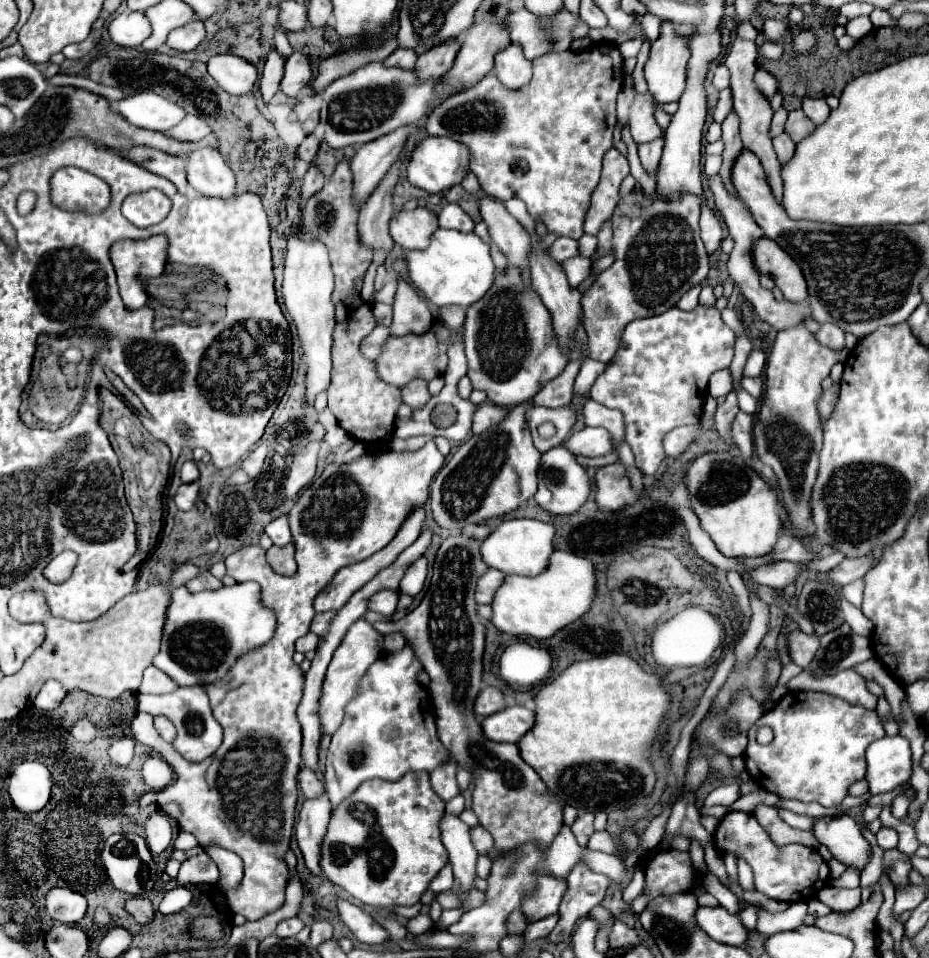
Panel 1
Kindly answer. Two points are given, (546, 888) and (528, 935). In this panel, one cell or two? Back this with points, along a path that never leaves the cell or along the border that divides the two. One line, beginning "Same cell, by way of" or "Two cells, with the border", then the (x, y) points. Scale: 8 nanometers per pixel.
Two cells, with the border (528, 923), (534, 923), (535, 921), (543, 920), (545, 917), (548, 917), (549, 915), (558, 913)

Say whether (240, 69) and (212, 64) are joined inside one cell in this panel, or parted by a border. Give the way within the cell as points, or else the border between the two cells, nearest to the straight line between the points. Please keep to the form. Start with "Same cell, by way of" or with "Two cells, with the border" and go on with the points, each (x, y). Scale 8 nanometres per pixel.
Same cell, by way of (226, 65)

